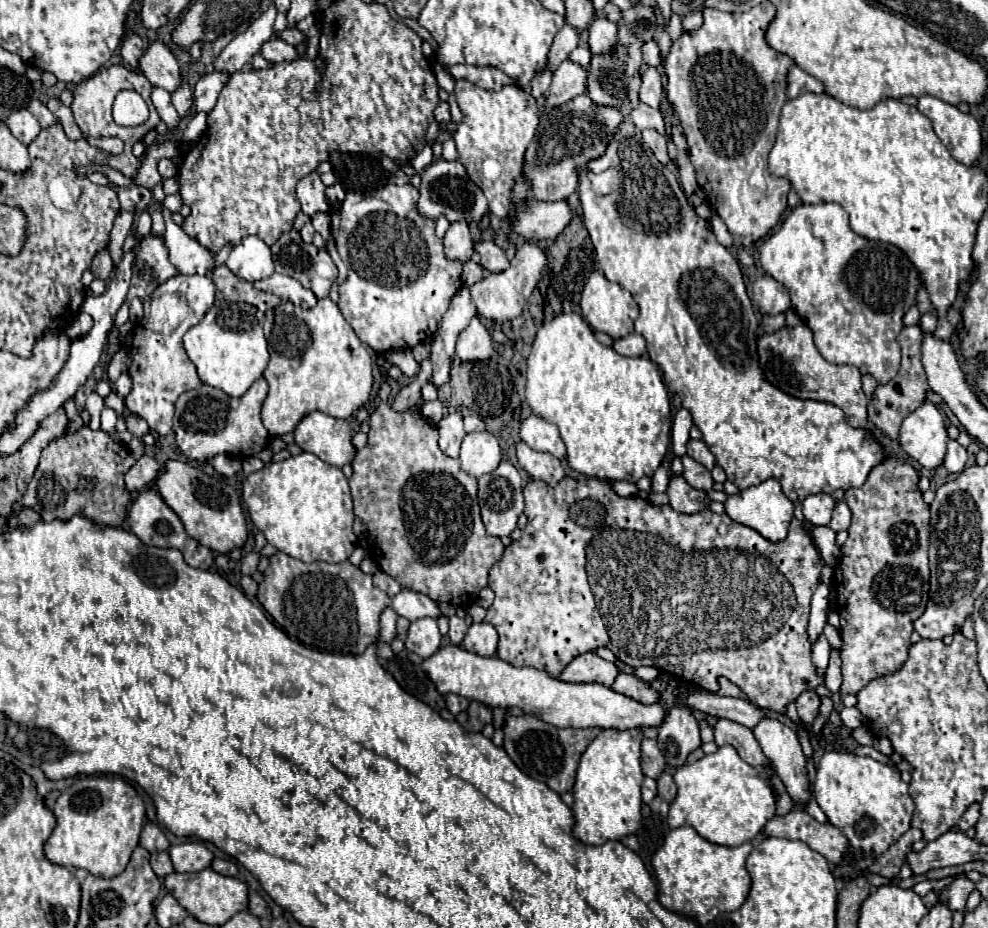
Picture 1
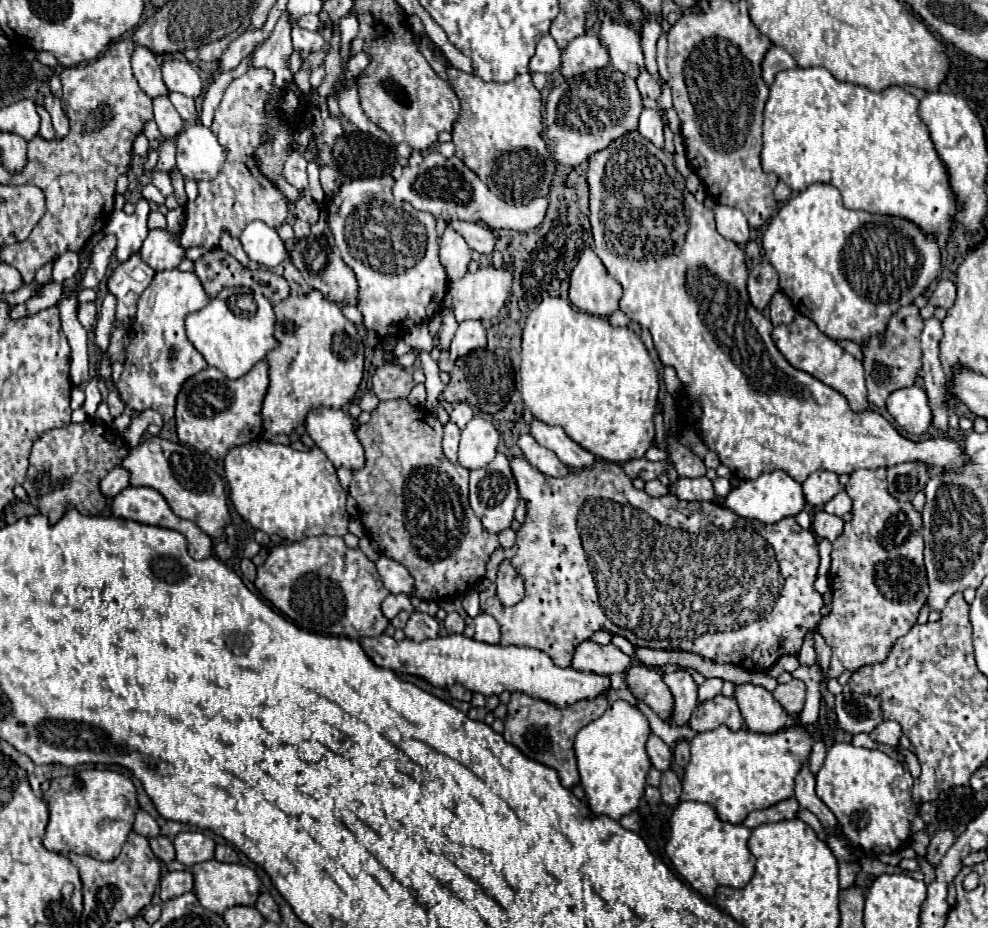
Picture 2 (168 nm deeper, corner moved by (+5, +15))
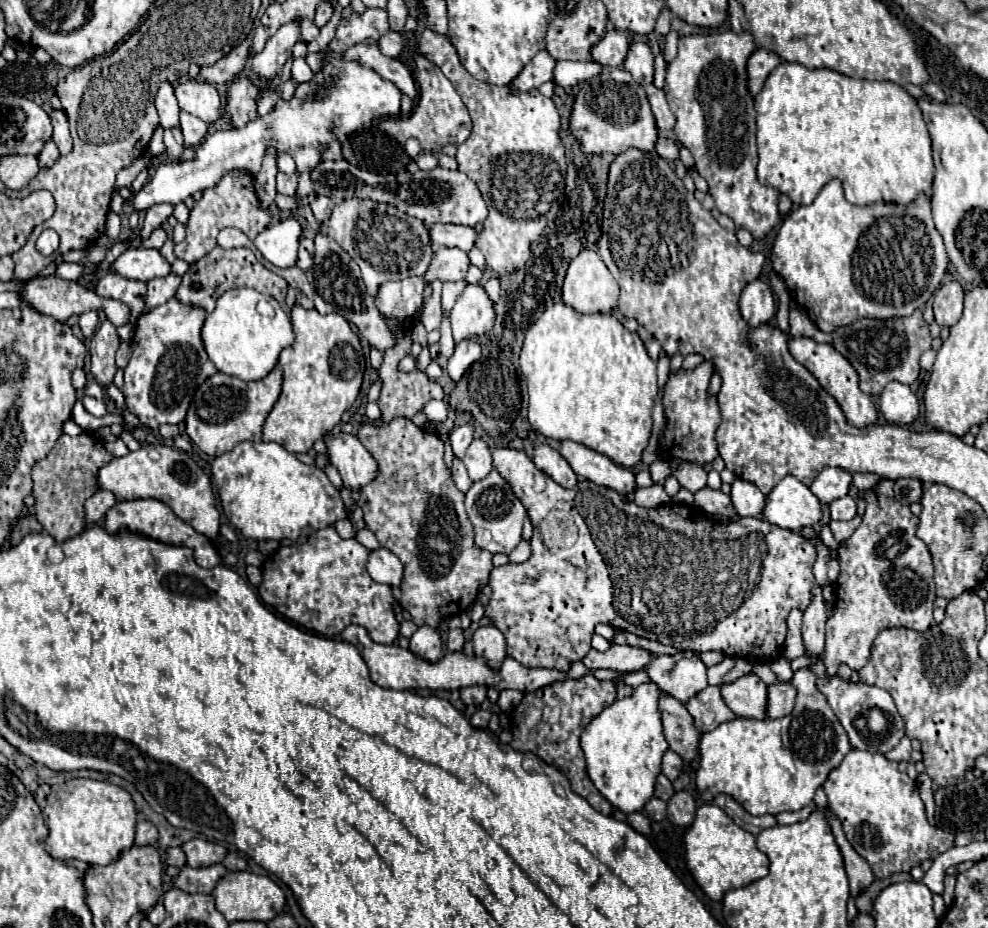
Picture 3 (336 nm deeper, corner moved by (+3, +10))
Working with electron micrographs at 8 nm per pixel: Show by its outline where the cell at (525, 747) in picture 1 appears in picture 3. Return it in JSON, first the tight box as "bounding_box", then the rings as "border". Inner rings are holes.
{"bounding_box":[512,674,618,816],"border":[[[586,674],[578,680],[568,678],[564,682],[554,682],[550,686],[544,686],[536,692],[526,692],[524,700],[512,712],[514,750],[534,752],[546,764],[556,766],[560,772],[566,774],[566,778],[572,784],[572,790],[582,798],[586,798],[598,812],[606,816],[612,814],[616,808],[596,790],[596,786],[588,778],[584,752],[580,748],[580,734],[590,724],[592,718],[596,718],[606,706],[610,706],[616,700],[616,690],[618,690],[618,682],[602,682]]]}

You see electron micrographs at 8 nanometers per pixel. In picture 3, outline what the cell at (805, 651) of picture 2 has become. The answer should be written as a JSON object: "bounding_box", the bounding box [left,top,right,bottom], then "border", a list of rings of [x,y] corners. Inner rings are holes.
{"bounding_box":[696,668,852,816],"border":[[[802,668],[794,672],[790,684],[798,690],[792,714],[778,720],[738,716],[702,734],[700,768],[696,772],[696,786],[702,800],[710,800],[716,794],[730,794],[754,816],[796,812],[812,804],[814,792],[840,766],[852,746],[824,694],[816,688],[814,672]]]}

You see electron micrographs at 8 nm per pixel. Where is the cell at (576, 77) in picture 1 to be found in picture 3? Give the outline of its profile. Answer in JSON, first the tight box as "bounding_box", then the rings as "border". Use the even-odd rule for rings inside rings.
{"bounding_box":[592,30,630,68],"border":[[[618,30],[606,32],[606,36],[592,48],[592,60],[610,68],[622,66],[628,46],[630,46],[628,34],[618,32]]]}

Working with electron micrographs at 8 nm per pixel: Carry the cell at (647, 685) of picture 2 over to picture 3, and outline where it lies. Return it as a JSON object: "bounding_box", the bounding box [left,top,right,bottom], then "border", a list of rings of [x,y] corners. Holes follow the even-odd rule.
{"bounding_box":[660,694,700,760],"border":[[[670,694],[660,696],[660,712],[664,724],[664,736],[670,750],[680,754],[684,760],[694,760],[698,756],[700,732],[694,726],[694,718],[688,714],[686,706],[672,698]]]}

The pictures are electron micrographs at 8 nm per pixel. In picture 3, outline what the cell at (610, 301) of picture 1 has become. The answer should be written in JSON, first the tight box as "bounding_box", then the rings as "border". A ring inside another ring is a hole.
{"bounding_box":[562,250,618,314],"border":[[[582,250],[568,266],[564,286],[562,286],[562,300],[572,306],[580,314],[594,314],[594,312],[612,312],[618,302],[618,282],[602,262],[602,258],[592,250]]]}

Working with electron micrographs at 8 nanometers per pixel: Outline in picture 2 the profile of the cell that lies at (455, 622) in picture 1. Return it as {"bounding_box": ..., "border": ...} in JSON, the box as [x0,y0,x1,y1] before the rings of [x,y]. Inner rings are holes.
{"bounding_box":[444,611,466,633],"border":[[[456,611],[448,613],[446,619],[444,619],[444,627],[446,627],[448,633],[462,633],[464,631],[464,625],[466,625],[464,619]]]}

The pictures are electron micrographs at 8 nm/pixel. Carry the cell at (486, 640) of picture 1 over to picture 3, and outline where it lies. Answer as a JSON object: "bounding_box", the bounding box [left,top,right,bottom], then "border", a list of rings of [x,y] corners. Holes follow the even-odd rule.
{"bounding_box":[472,626,506,670],"border":[[[496,626],[478,628],[474,632],[472,644],[474,644],[474,652],[486,660],[486,666],[490,666],[492,670],[500,670],[506,658],[506,640]]]}

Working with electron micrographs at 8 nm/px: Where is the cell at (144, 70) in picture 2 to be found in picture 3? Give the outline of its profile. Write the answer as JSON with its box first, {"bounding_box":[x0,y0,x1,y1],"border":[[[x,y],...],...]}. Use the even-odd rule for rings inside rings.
{"bounding_box":[156,84,180,128],"border":[[[162,84],[156,94],[156,110],[160,114],[162,128],[178,128],[180,126],[180,108],[174,96],[174,88],[170,84]]]}

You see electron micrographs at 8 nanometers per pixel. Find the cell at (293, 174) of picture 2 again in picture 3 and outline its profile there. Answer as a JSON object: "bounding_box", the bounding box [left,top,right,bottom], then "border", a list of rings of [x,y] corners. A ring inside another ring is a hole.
{"bounding_box":[276,172,298,196],"border":[[[278,172],[278,176],[276,176],[276,192],[278,194],[292,196],[296,192],[296,186],[298,186],[296,174],[282,174],[282,172]]]}

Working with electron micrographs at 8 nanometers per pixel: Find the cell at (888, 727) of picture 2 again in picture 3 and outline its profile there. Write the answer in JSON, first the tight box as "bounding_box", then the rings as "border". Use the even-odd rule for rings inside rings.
{"bounding_box":[886,736,912,762],"border":[[[904,736],[902,742],[900,742],[894,750],[890,750],[890,752],[886,754],[886,758],[888,758],[888,760],[896,760],[896,762],[908,762],[910,761],[912,751],[911,739],[908,738],[908,736]]]}

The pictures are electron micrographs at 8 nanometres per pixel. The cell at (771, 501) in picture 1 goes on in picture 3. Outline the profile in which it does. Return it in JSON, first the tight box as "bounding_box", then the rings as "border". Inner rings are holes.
{"bounding_box":[764,476,822,530],"border":[[[786,476],[766,496],[764,518],[780,528],[798,530],[802,526],[818,524],[822,518],[822,508],[820,500],[806,484],[794,476]]]}

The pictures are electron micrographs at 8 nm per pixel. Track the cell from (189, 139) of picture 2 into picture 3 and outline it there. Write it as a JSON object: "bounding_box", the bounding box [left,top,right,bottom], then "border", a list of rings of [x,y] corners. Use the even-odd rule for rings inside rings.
{"bounding_box":[134,8,402,212],"border":[[[366,8],[360,14],[352,12],[350,18],[340,18],[334,38],[324,48],[324,64],[320,72],[314,72],[310,82],[298,84],[294,96],[290,100],[278,100],[274,110],[266,116],[258,116],[254,122],[248,122],[242,128],[210,132],[206,140],[196,146],[196,160],[162,164],[150,182],[144,184],[142,190],[134,192],[134,212],[146,212],[150,206],[162,202],[184,202],[196,190],[214,188],[218,180],[230,170],[246,170],[248,174],[256,174],[268,146],[272,146],[276,154],[290,154],[296,160],[298,172],[310,172],[322,160],[322,152],[330,142],[370,126],[374,120],[398,116],[402,98],[400,88],[394,82],[384,80],[378,72],[362,66],[360,62],[342,58],[344,52],[354,44],[366,40],[378,42],[386,32],[390,32],[388,14],[380,8]]]}

